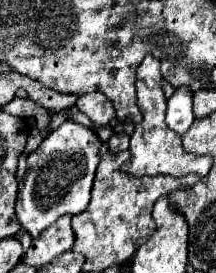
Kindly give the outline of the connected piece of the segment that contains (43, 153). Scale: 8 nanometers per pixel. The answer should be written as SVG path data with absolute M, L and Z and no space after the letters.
M73 120L63 122L53 130L35 152L27 156L27 172L19 182L17 218L21 226L37 238L49 224L63 214L81 214L89 206L91 186L99 164L101 140L93 130Z

